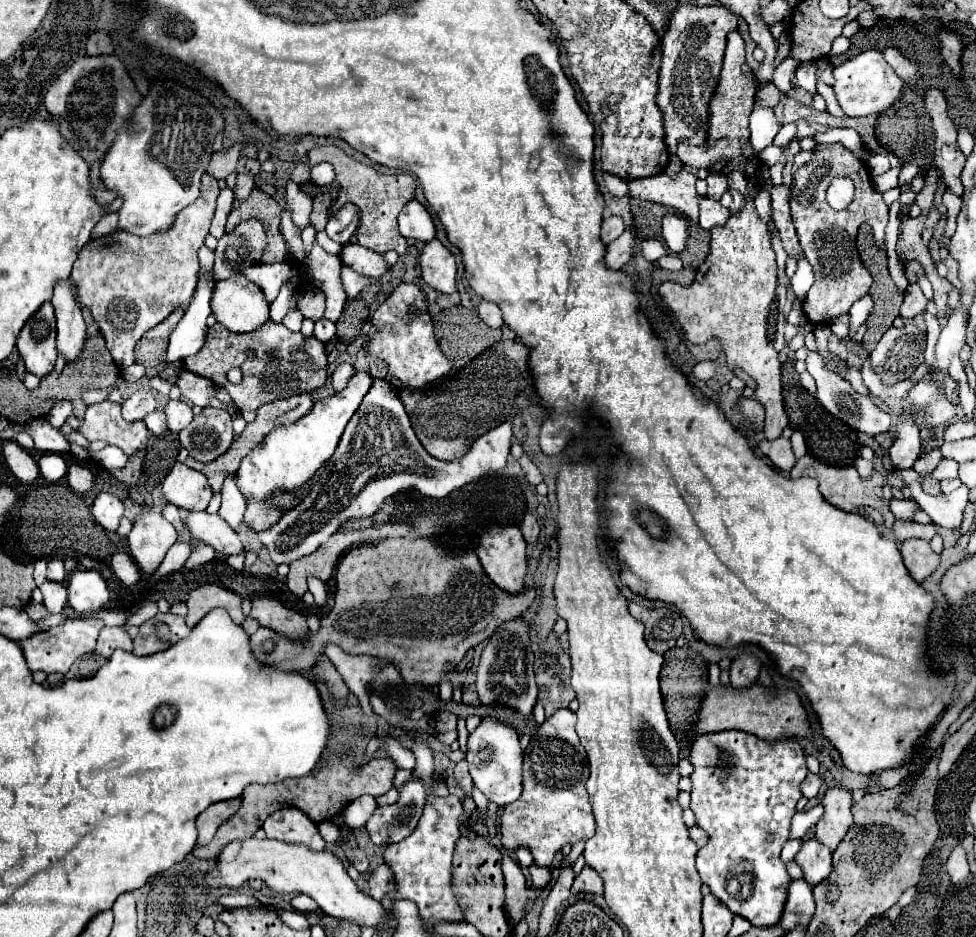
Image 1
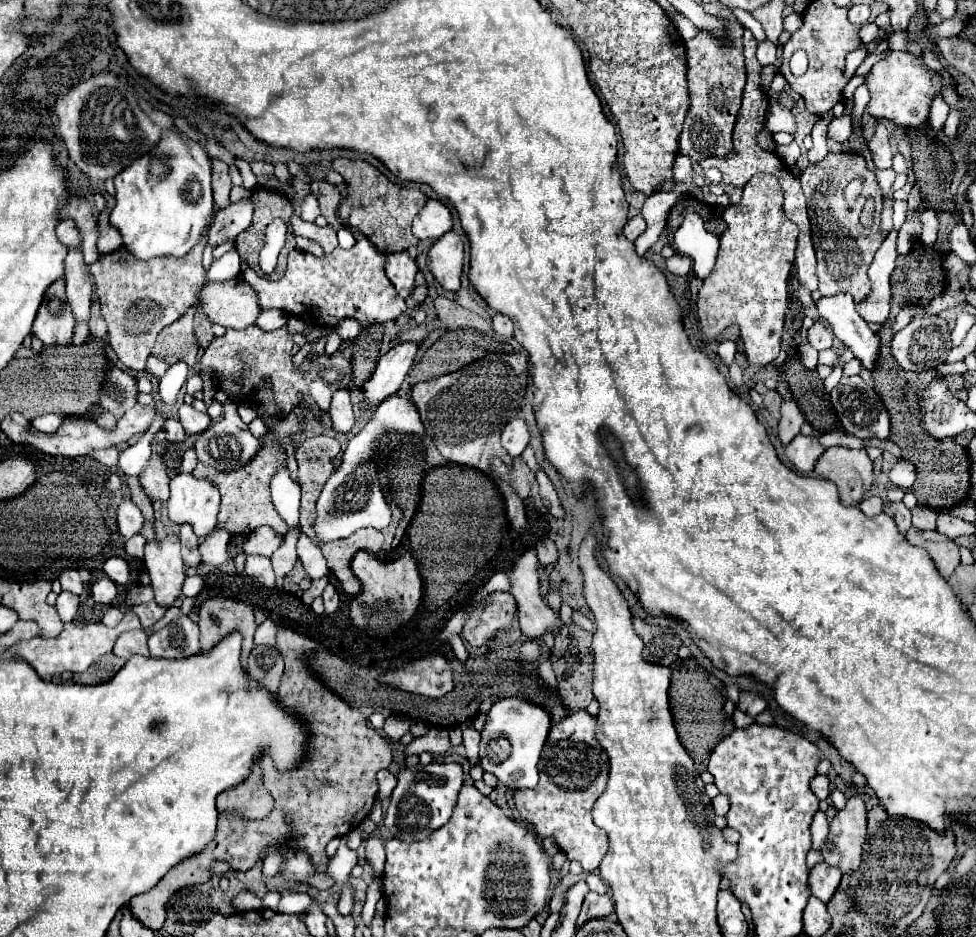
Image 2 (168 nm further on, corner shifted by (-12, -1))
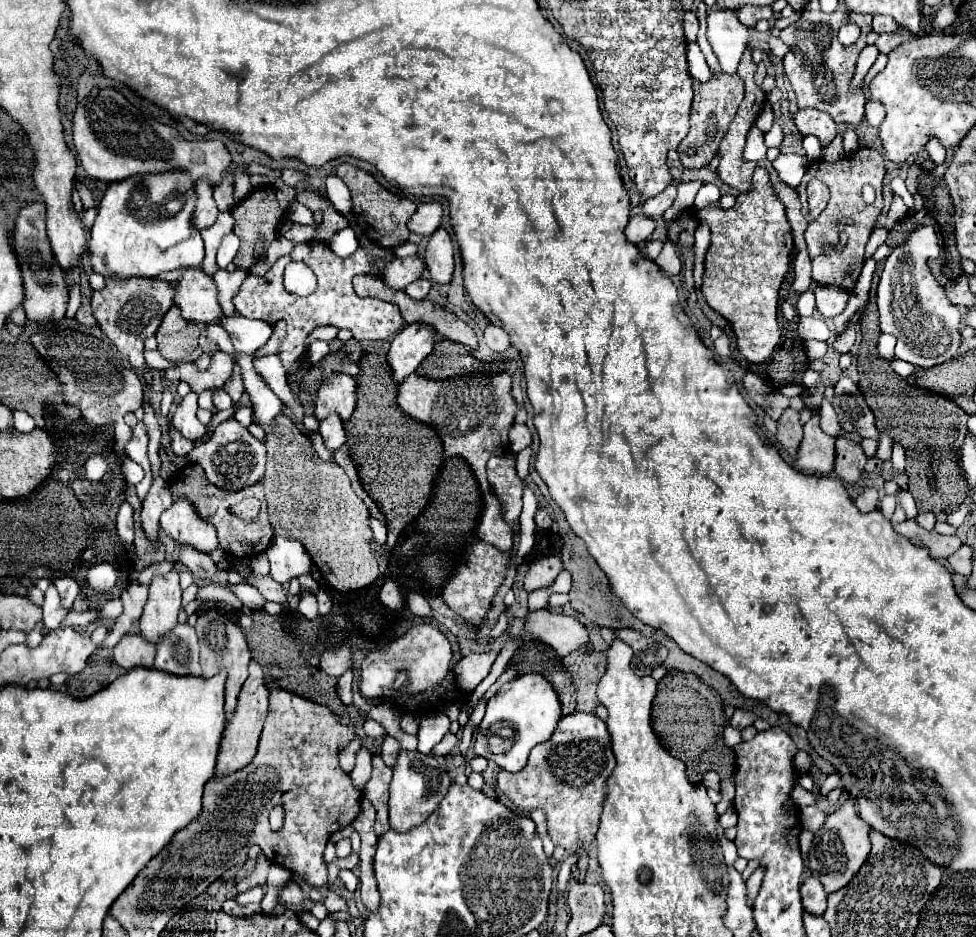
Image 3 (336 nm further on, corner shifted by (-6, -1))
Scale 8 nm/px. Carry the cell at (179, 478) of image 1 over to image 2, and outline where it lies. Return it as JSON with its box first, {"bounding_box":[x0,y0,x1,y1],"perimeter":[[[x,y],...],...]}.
{"bounding_box":[166,475,220,537],"perimeter":[[[176,475],[170,481],[170,499],[166,507],[172,523],[188,523],[198,537],[206,537],[216,529],[220,493],[208,479]]]}

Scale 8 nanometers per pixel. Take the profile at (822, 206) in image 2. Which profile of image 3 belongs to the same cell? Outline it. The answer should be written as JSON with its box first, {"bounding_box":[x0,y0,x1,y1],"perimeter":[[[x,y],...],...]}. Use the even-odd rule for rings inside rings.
{"bounding_box":[798,149,886,291],"perimeter":[[[860,149],[852,157],[842,157],[840,161],[828,163],[824,159],[812,161],[806,169],[806,175],[798,187],[798,195],[802,201],[802,213],[808,215],[808,201],[806,201],[806,183],[810,179],[820,179],[830,189],[830,201],[826,209],[808,223],[808,229],[804,233],[808,243],[808,253],[812,261],[812,279],[818,285],[838,285],[846,291],[852,291],[856,287],[856,279],[864,265],[864,247],[868,243],[868,237],[874,229],[876,217],[882,211],[882,179],[886,175],[884,159],[876,149]],[[870,183],[876,191],[876,201],[872,205],[866,205],[862,199],[862,187]]]}

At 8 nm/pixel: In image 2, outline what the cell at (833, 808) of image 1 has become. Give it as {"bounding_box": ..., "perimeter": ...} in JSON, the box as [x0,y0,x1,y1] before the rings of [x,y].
{"bounding_box":[822,795,866,873],"perimeter":[[[860,795],[850,797],[846,807],[834,815],[830,821],[830,833],[828,833],[828,847],[822,851],[824,861],[832,867],[838,867],[842,873],[852,873],[862,861],[862,847],[866,843],[866,805]]]}

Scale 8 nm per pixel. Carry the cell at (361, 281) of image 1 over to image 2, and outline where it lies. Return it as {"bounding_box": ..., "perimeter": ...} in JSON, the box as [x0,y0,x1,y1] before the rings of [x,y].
{"bounding_box":[242,237,406,327],"perimeter":[[[362,237],[352,249],[346,251],[336,247],[322,257],[290,251],[286,273],[278,281],[260,277],[252,267],[242,271],[242,277],[256,291],[262,309],[280,309],[290,317],[300,317],[308,325],[318,327],[336,327],[348,317],[356,319],[362,327],[368,327],[396,319],[406,311],[406,301],[400,299],[384,273],[384,259],[386,255]]]}

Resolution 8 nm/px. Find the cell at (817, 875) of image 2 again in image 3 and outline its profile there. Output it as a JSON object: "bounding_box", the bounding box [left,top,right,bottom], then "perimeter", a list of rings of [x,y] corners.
{"bounding_box":[800,875,828,915],"perimeter":[[[808,875],[800,887],[800,893],[802,893],[802,905],[806,911],[810,911],[814,915],[822,915],[826,911],[828,893],[824,891],[818,877]]]}

